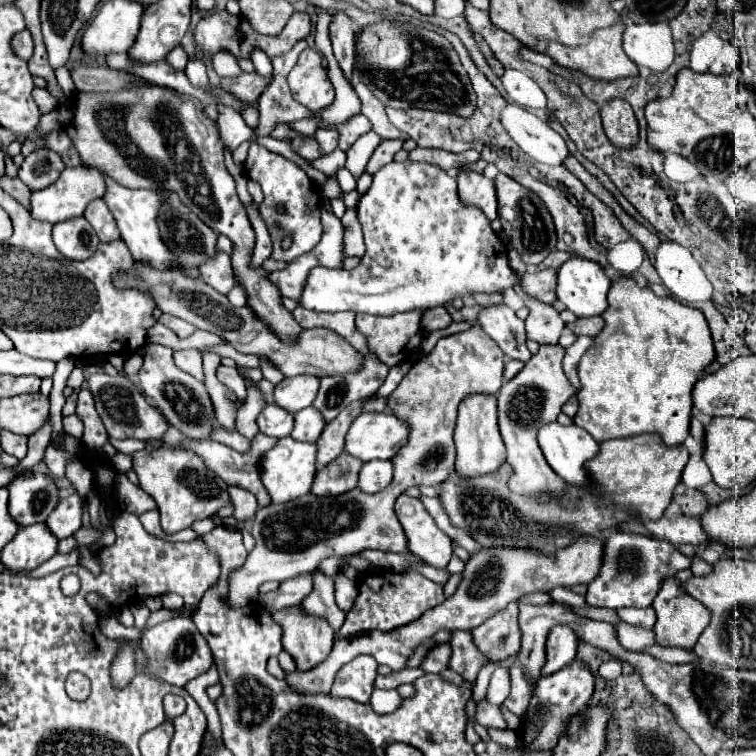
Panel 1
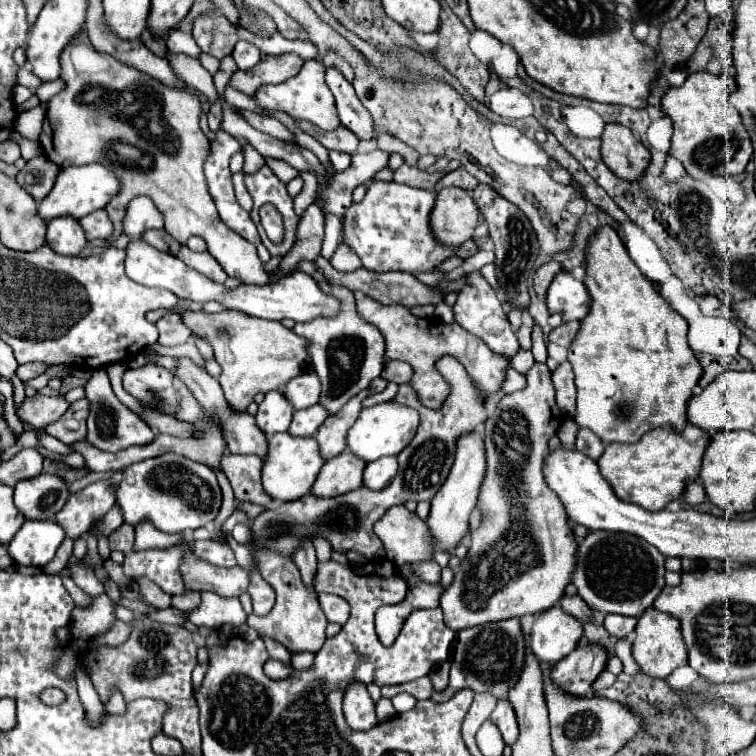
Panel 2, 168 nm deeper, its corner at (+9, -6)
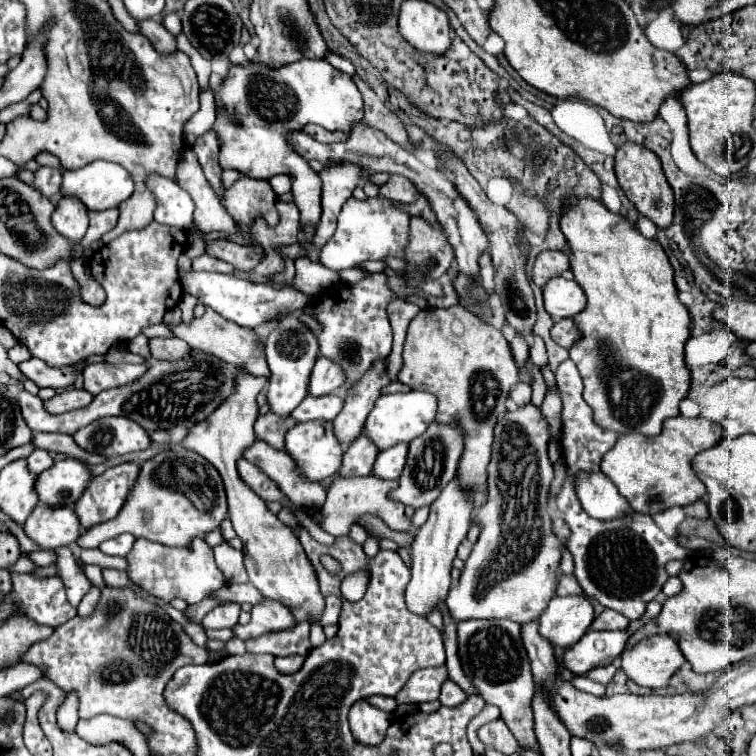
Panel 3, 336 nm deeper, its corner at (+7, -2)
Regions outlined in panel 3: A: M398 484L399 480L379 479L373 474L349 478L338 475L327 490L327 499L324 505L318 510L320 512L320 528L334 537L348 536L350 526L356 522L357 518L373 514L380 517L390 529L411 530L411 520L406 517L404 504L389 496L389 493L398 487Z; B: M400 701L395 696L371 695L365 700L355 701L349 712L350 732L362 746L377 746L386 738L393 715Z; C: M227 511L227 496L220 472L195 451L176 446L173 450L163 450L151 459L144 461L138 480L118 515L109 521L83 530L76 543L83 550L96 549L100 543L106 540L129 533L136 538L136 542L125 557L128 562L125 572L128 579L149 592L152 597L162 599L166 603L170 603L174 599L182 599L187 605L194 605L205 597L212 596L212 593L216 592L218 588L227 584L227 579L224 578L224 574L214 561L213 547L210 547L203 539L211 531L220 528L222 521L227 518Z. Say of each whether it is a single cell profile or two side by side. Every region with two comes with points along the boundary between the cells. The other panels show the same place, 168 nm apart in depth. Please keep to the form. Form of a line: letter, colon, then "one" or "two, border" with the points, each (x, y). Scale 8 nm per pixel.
A: one
B: two, border (365, 700), (379, 709), (392, 714)
C: two, border (136, 538), (143, 537), (168, 546), (186, 546), (195, 537), (199, 536), (202, 538)

